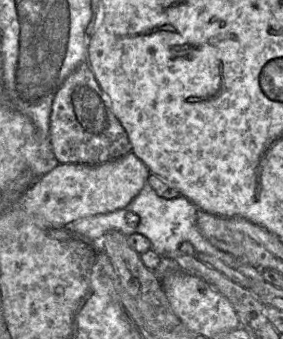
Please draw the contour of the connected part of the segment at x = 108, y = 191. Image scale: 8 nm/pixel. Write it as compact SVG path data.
M132 152L96 165L59 163L36 179L19 199L19 208L38 225L65 228L80 218L127 206L138 195L151 174L143 161Z

